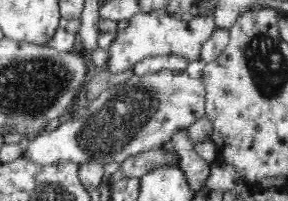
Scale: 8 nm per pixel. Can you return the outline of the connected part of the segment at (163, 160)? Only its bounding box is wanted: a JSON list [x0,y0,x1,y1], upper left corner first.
[120,145,181,178]

